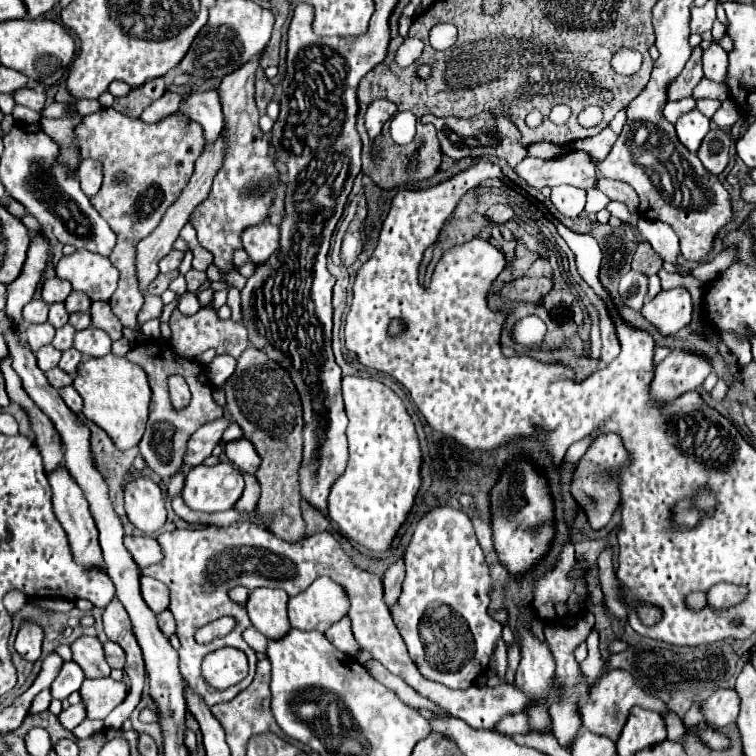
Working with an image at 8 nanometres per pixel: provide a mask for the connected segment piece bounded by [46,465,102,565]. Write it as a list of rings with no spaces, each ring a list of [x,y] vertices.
[[[64,465],[56,467],[54,471],[50,471],[46,475],[48,475],[48,483],[52,487],[52,507],[54,507],[54,515],[58,517],[60,525],[68,533],[68,541],[70,541],[74,559],[78,563],[82,563],[82,565],[100,565],[102,563],[102,549],[100,549],[100,543],[98,543],[98,529],[94,525],[92,513],[88,511],[88,501],[86,501],[86,497],[82,493],[80,485],[66,471]]]

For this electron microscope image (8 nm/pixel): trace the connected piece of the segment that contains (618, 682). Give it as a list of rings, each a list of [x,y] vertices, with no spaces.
[[[612,669],[610,673],[606,673],[590,691],[590,699],[588,703],[582,707],[582,725],[588,729],[588,731],[594,731],[598,735],[606,735],[610,737],[612,741],[618,739],[624,723],[626,723],[626,717],[628,717],[628,711],[634,707],[634,705],[640,705],[640,707],[646,707],[646,709],[654,709],[662,715],[666,715],[670,709],[656,697],[650,697],[646,695],[634,681],[634,677],[628,673],[628,671],[622,671],[622,669]]]

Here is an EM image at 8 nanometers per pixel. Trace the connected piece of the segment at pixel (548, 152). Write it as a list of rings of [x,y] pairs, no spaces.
[[[536,143],[536,145],[530,145],[530,147],[528,147],[528,155],[550,159],[550,157],[562,155],[562,147],[558,147],[558,145],[554,145],[554,147],[552,147],[550,143]]]

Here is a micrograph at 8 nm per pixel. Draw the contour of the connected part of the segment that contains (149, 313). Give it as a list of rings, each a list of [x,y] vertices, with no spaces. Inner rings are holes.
[[[148,293],[146,299],[144,299],[144,307],[142,307],[142,311],[138,313],[138,323],[146,323],[148,319],[158,319],[160,313],[162,313],[162,307],[164,307],[162,299]]]

